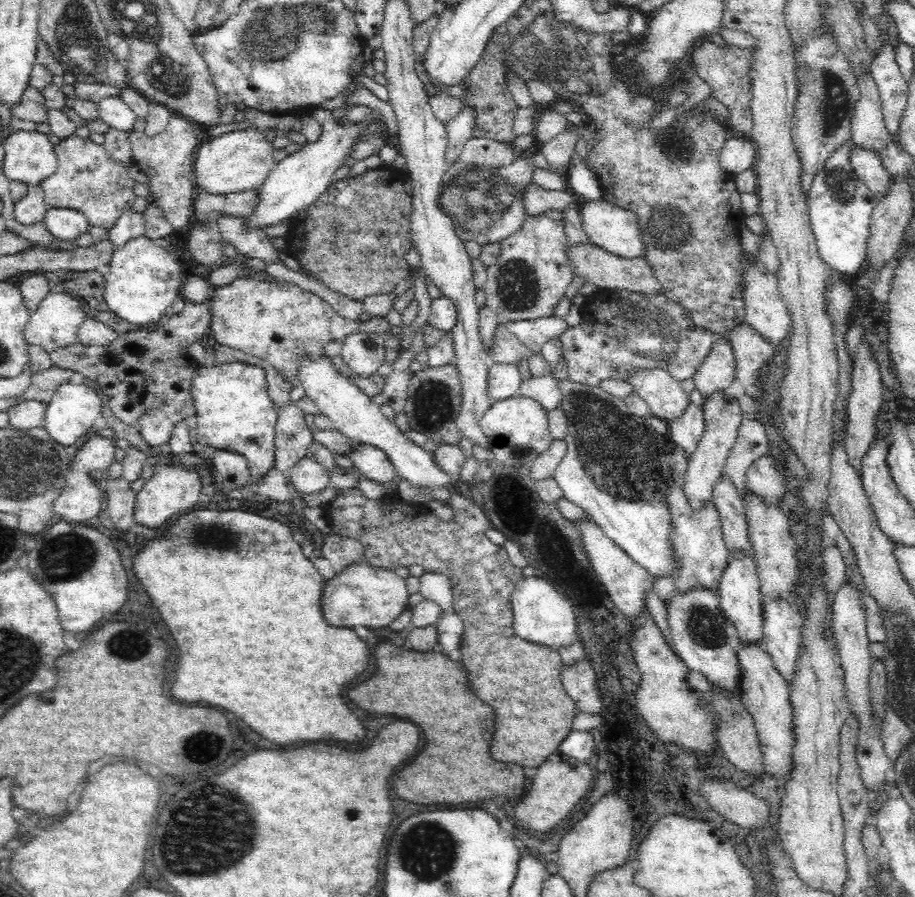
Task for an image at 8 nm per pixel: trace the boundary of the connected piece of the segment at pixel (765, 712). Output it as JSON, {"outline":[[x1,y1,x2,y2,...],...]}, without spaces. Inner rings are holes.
{"outline":[[762,643,739,645,736,656,739,659,739,692,746,710,755,720,759,743,763,754,763,768,768,774,787,781,794,761,792,746,795,743,795,731,792,728,792,705,788,681,779,673,771,656]]}

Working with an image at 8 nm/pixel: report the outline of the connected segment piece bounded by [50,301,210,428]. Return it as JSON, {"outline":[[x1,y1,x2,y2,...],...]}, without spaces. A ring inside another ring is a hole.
{"outline":[[188,301,185,303,186,308,183,308,177,315,173,315,158,330,128,332,126,336,119,336,107,346,81,346,76,343,66,348,58,348,50,352,53,367,54,369,68,368,68,370,82,372,84,376,88,376,87,382,95,383,108,396,107,414,119,418,127,426,135,428,141,414,148,409,160,409,166,413,172,423,178,424,188,416,196,414,195,401,192,400,191,395,191,371,198,362,190,356,188,348,192,342,200,341,202,334,210,329,210,310,204,306,204,303,196,304,196,306]]}

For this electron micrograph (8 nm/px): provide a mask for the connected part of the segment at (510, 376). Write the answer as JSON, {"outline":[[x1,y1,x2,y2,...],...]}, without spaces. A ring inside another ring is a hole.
{"outline":[[490,362,487,374,487,394,491,403,519,395,522,378,518,366]]}

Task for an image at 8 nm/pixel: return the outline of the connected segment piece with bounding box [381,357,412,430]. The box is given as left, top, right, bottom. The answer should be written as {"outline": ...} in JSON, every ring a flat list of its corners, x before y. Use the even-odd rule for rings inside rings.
{"outline":[[400,357,392,366,391,372,384,378,384,389,381,390,381,397,386,400,386,405,394,411,392,422,399,429,408,429,408,419,404,414,404,406,407,394,407,379,410,375,410,364,412,358]]}

